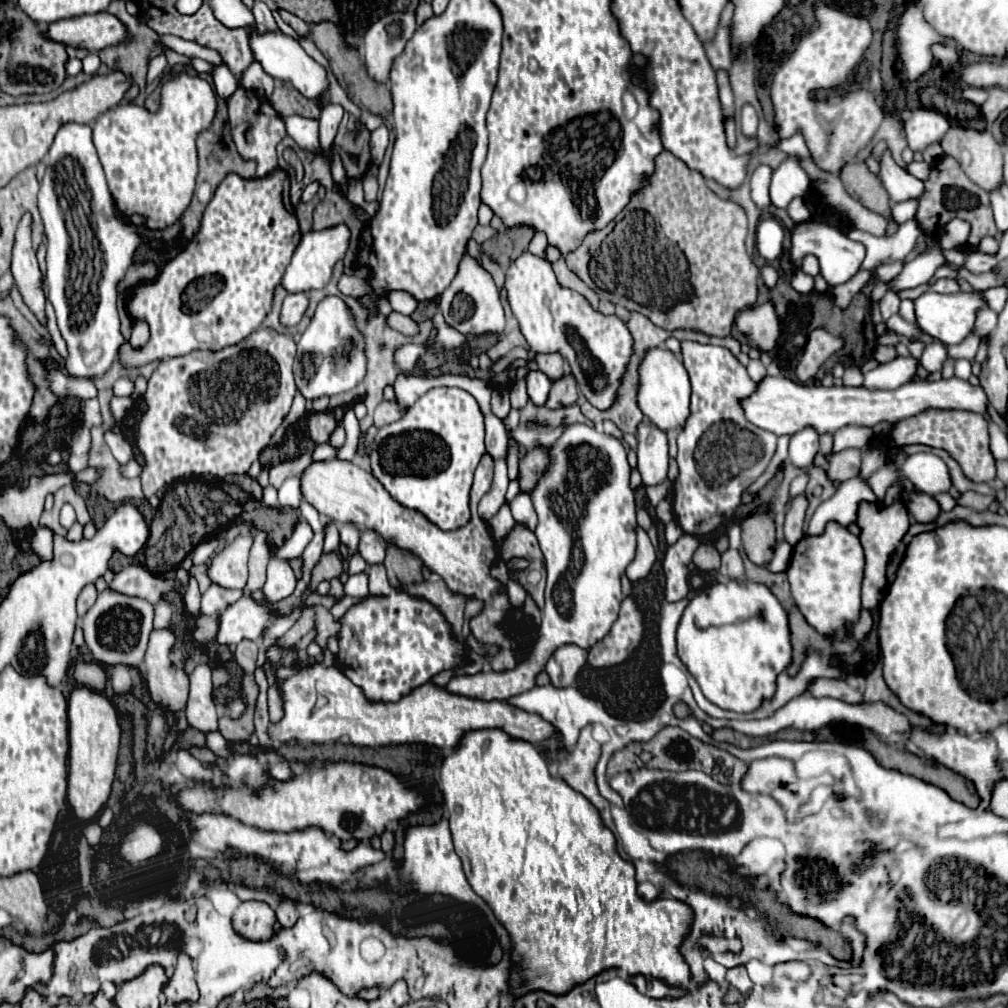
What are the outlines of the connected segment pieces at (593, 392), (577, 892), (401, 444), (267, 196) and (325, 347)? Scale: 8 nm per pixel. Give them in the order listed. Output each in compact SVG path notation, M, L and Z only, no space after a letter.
M523 251L515 261L511 261L505 273L505 289L509 293L513 315L517 317L521 333L531 345L531 351L559 351L567 359L571 373L577 379L579 393L597 409L609 409L631 355L633 339L625 323L615 315L601 315L599 311L591 309L579 293L559 287L551 263L531 255L529 251Z
M479 729L475 733L469 731L459 741L453 755L445 757L445 761L443 761L441 787L443 787L445 805L451 815L449 827L451 827L451 835L453 835L453 843L455 843L455 853L459 853L459 857L463 861L463 871L467 875L467 881L471 883L473 891L491 905L497 919L507 927L507 931L511 935L511 941L513 941L511 959L515 965L511 969L511 993L513 995L523 995L523 993L535 991L535 989L563 995L577 983L585 983L587 979L591 979L593 975L597 975L609 967L619 967L629 975L641 973L645 977L649 977L649 975L659 977L669 985L685 985L687 983L689 967L685 965L683 957L679 955L679 945L681 945L683 937L689 933L689 927L693 921L691 909L677 899L655 899L653 903L645 903L637 895L635 867L633 867L633 863L623 861L619 857L619 853L615 851L615 837L609 829L605 829L601 825L597 809L581 793L573 791L565 781L549 775L547 761L535 749L535 745L531 745L529 741L515 741L513 737L507 737L507 733L503 733L501 729Z
M435 387L435 389L429 389L423 397L419 397L399 421L389 423L389 425L379 429L379 433L377 433L377 437L375 437L373 445L371 445L371 471L383 483L383 487L391 493L391 497L397 499L401 505L405 505L409 509L415 509L415 511L421 511L431 523L435 523L441 529L459 529L469 521L469 489L471 489L471 483L473 483L473 471L475 471L479 459L485 453L483 437L485 437L485 425L483 425L483 415L479 411L477 401L467 391L463 391L459 387Z
M275 169L261 179L243 179L237 173L229 173L213 193L209 201L201 227L189 245L171 261L167 261L155 281L137 285L127 301L127 311L135 321L145 321L151 329L149 341L135 349L127 343L119 347L119 363L127 369L137 369L153 361L163 361L167 357L187 355L195 349L223 349L245 339L249 333L261 327L263 319L269 315L273 305L273 291L283 279L287 261L295 253L295 245L301 241L299 221L295 209L289 201L289 175L283 169Z
M329 295L317 305L309 327L297 343L297 361L293 369L297 389L305 395L305 399L337 395L353 389L355 385L359 385L359 381L363 381L367 373L365 337L357 329L353 311L341 297Z

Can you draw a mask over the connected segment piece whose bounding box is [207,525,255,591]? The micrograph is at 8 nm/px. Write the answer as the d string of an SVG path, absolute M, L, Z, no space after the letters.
M249 525L239 537L235 537L233 543L229 543L223 551L219 551L213 557L207 569L207 575L213 585L219 585L223 589L239 589L239 591L245 589L253 539L255 539L255 529Z

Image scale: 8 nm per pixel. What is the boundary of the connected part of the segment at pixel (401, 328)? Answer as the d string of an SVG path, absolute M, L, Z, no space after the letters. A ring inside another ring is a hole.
M391 311L391 313L389 313L389 317L387 317L387 325L389 325L391 329L403 333L403 335L415 335L415 333L419 331L417 323L415 323L411 317L401 315L401 313L397 313L397 311Z

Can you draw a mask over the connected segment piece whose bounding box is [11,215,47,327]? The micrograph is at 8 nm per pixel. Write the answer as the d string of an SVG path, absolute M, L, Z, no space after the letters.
M25 215L21 219L17 235L15 235L11 273L13 273L15 285L25 301L25 305L33 311L33 315L45 327L47 325L47 315L45 315L47 299L45 299L45 291L43 291L43 273L39 269L35 251L31 247L31 217L29 215Z

